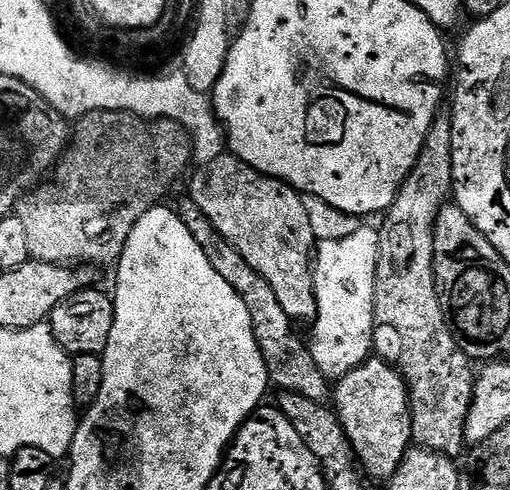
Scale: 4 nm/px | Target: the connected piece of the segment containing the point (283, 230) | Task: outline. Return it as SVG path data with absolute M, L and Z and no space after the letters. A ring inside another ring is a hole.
M226 151L214 163L206 163L191 174L192 193L190 199L200 208L202 215L210 219L210 223L270 283L274 295L281 305L282 311L290 315L293 323L312 323L316 318L318 303L315 301L315 279L313 277L314 250L317 248L317 240L314 231L310 231L310 219L306 216L306 207L302 207L302 196L291 185L279 181L276 177L268 177L265 173L259 173L250 163L238 159L236 154Z

